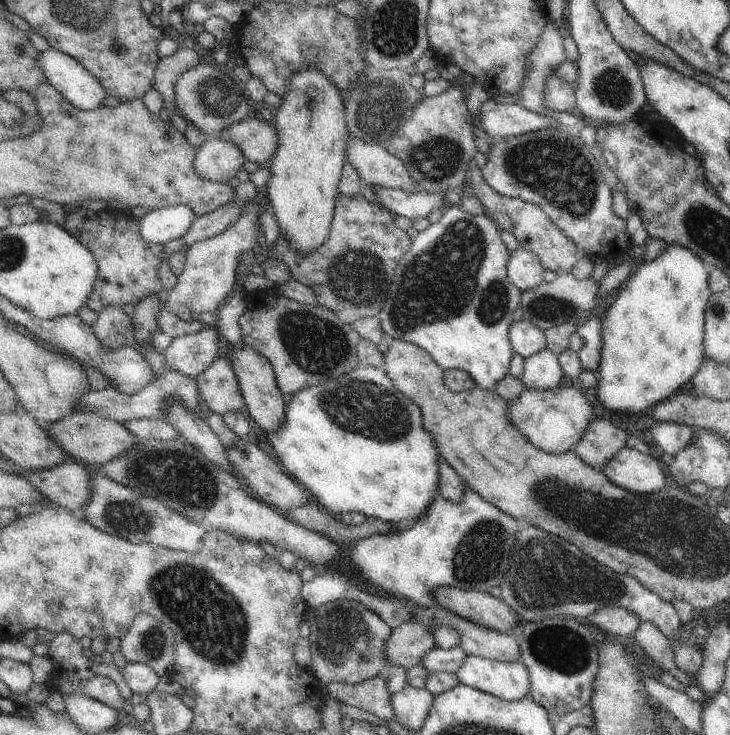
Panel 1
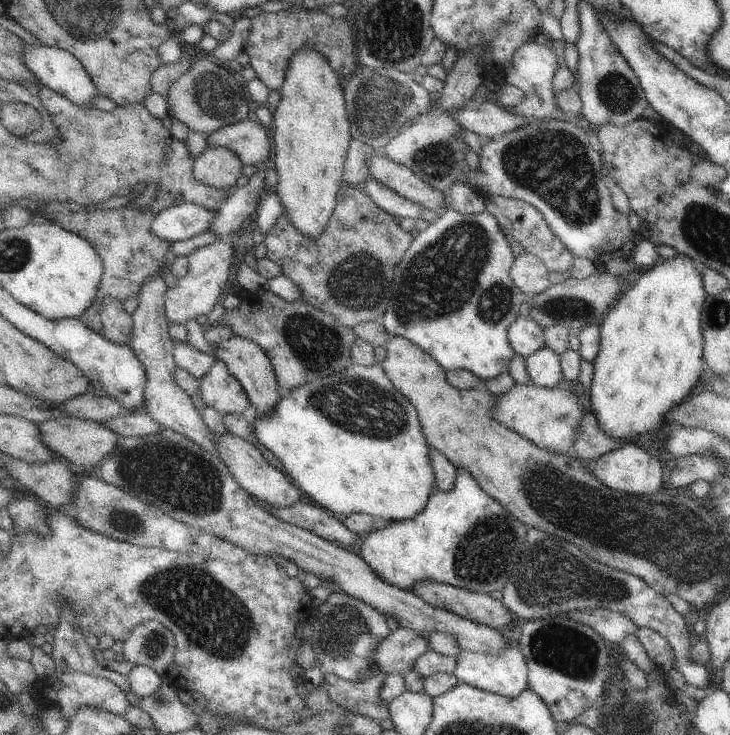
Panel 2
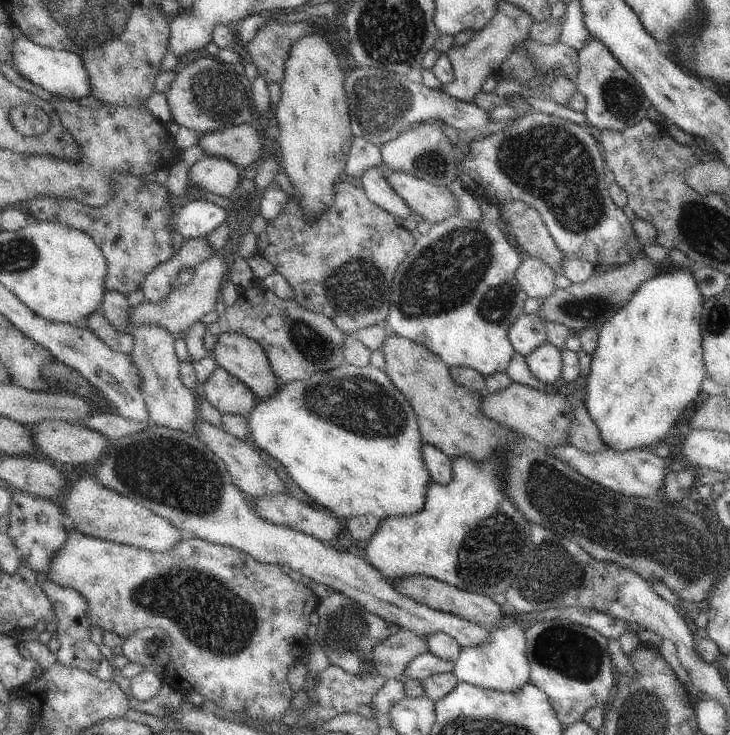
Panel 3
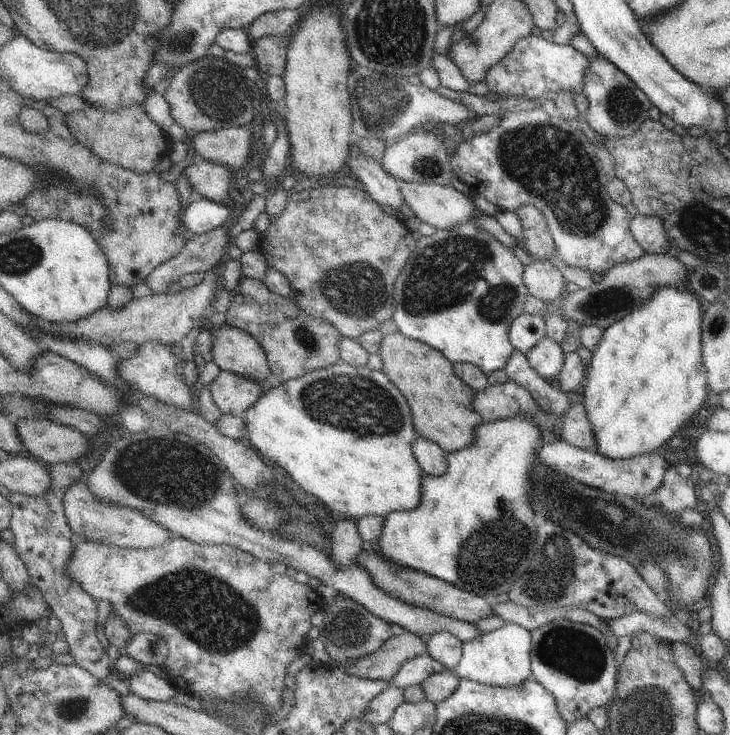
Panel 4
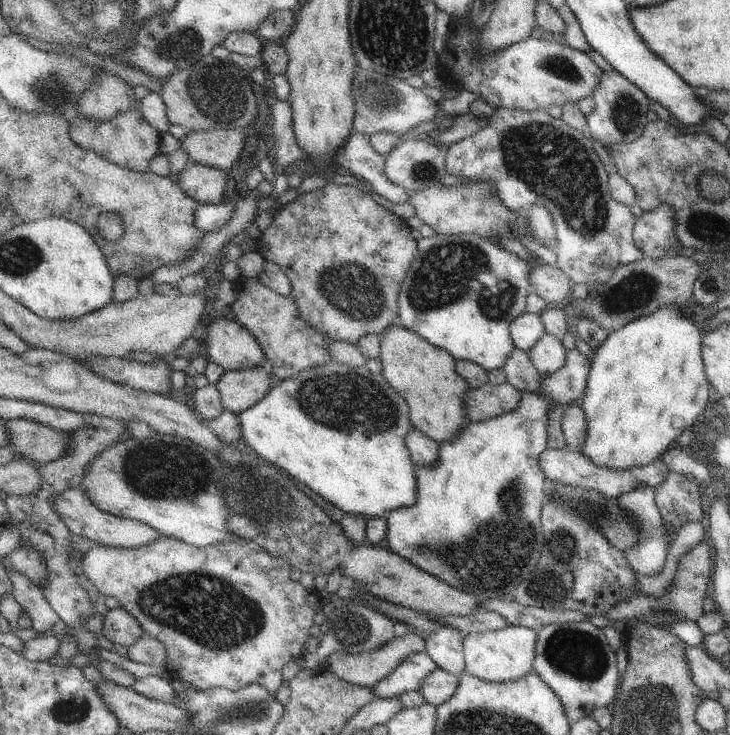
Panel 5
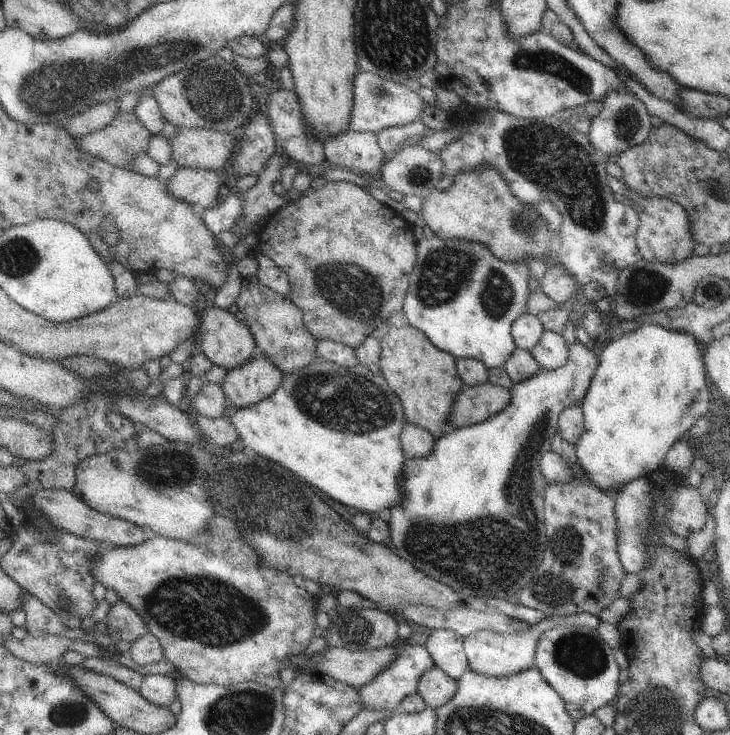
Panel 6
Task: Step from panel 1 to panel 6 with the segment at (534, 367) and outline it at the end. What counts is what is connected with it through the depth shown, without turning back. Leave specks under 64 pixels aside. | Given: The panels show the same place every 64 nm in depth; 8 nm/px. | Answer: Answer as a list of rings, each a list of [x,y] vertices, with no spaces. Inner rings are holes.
[[[545,330],[531,354],[540,369],[555,370],[567,362],[569,345],[566,345],[562,335]]]

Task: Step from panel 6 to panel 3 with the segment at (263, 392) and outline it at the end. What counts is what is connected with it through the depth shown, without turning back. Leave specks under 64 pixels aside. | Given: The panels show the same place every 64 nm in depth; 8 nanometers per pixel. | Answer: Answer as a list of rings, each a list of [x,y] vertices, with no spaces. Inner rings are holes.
[[[220,366],[204,384],[204,397],[223,415],[249,415],[258,400],[252,390]]]

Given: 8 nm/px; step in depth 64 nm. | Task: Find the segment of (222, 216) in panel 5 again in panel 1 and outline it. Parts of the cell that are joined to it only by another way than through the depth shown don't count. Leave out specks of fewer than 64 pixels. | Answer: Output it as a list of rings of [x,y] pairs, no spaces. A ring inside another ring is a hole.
[[[172,205],[161,209],[152,209],[140,218],[140,232],[144,240],[161,243],[176,240],[190,232],[190,225],[200,216],[194,214],[190,206]]]

